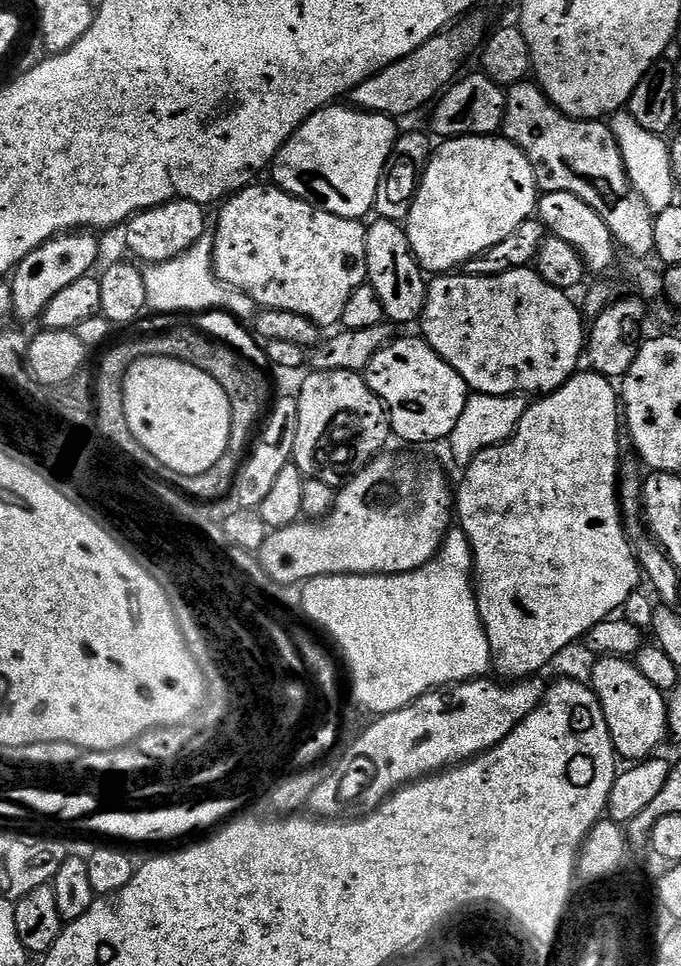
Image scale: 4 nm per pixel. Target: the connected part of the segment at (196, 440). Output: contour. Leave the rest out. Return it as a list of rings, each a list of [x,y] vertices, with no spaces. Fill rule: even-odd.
[[[147,356],[130,370],[124,379],[124,405],[126,406],[126,422],[130,422],[130,430],[134,438],[162,466],[174,470],[178,474],[206,474],[222,454],[226,454],[226,446],[230,442],[230,398],[226,398],[226,390],[210,374],[198,370],[181,360],[175,360],[169,356]]]

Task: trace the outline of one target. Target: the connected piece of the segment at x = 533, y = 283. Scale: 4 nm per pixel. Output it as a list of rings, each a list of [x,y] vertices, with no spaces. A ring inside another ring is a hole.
[[[531,267],[515,268],[497,276],[440,274],[428,285],[422,336],[465,380],[473,393],[495,396],[527,394],[536,398],[557,392],[571,376],[575,376],[586,352],[586,320],[577,301],[575,304],[568,296],[571,295],[565,289],[550,286],[550,282],[543,280]]]

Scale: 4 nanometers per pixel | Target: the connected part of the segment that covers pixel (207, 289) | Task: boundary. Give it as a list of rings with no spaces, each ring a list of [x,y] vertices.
[[[206,234],[186,254],[170,258],[170,262],[150,264],[143,269],[147,307],[156,312],[208,312],[211,308],[221,308],[232,316],[241,316],[251,321],[257,315],[258,306],[249,296],[237,288],[230,288],[216,277],[212,265],[212,236]]]

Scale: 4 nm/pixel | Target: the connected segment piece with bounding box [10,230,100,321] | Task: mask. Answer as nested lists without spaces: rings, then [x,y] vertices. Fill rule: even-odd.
[[[73,230],[63,233],[48,240],[41,248],[26,254],[26,258],[21,262],[10,276],[10,285],[13,292],[13,308],[11,315],[20,320],[39,321],[43,317],[50,302],[54,301],[66,286],[73,285],[78,279],[89,275],[93,271],[92,267],[96,264],[96,259],[100,256],[100,244],[92,237],[93,233],[88,230]]]

